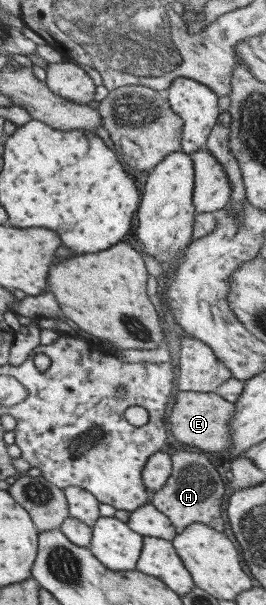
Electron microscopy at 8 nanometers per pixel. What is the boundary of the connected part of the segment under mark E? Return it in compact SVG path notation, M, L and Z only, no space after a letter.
M215 391L208 393L177 392L172 402L173 404L164 416L169 443L190 445L204 452L222 451L232 446L228 420L234 412L234 403L222 399Z

